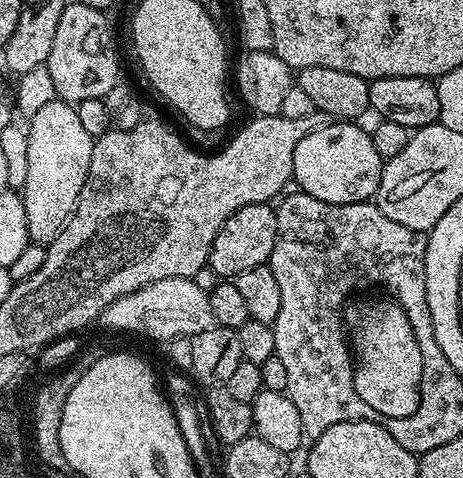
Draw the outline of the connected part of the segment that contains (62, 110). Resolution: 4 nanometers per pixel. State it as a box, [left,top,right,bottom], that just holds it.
[25,98,95,195]

